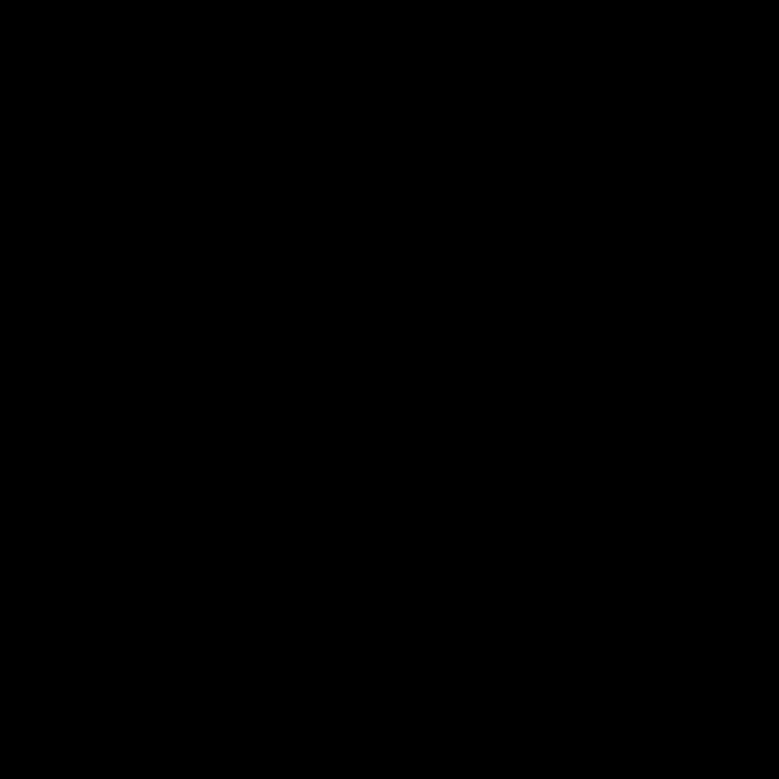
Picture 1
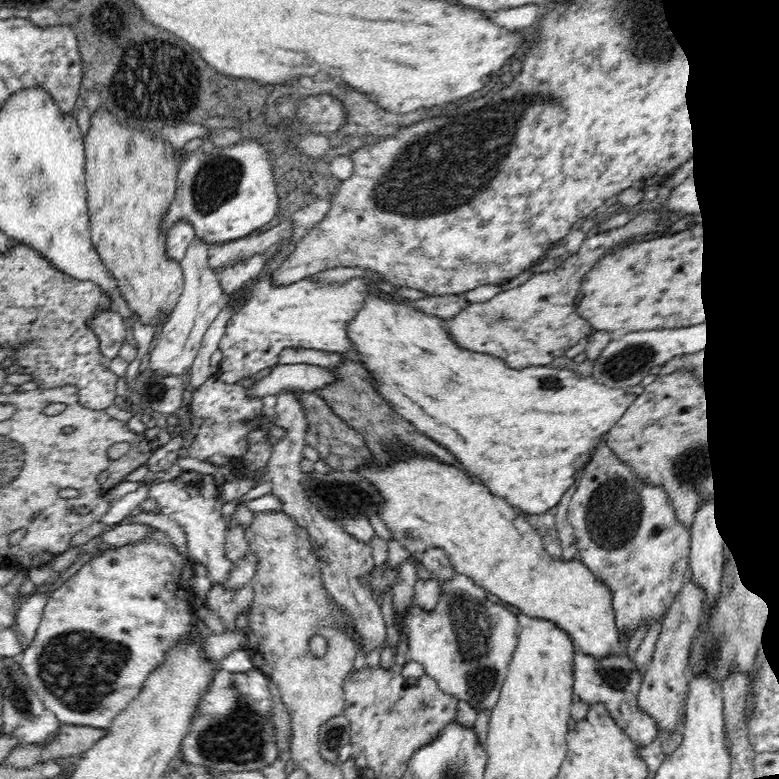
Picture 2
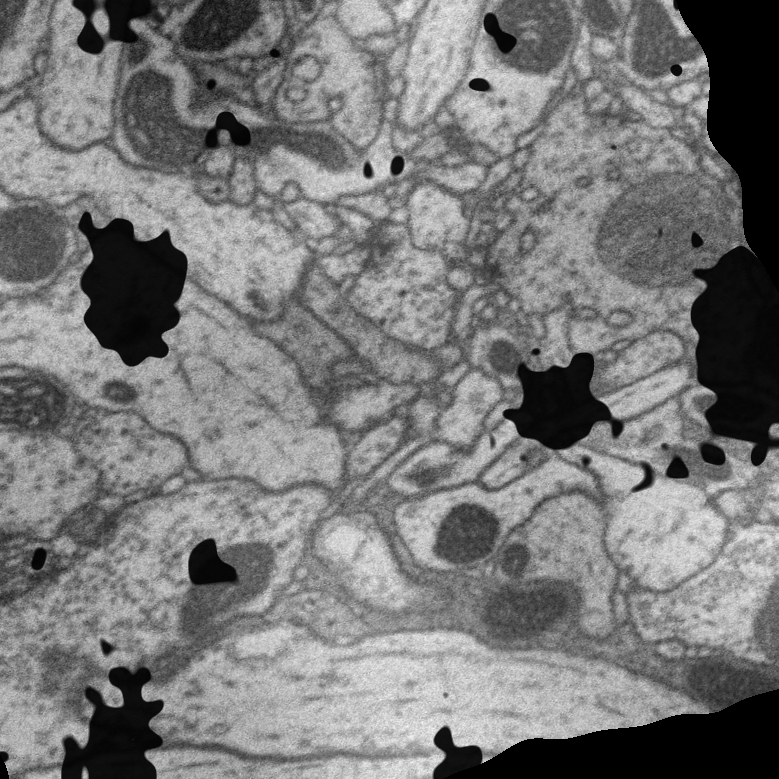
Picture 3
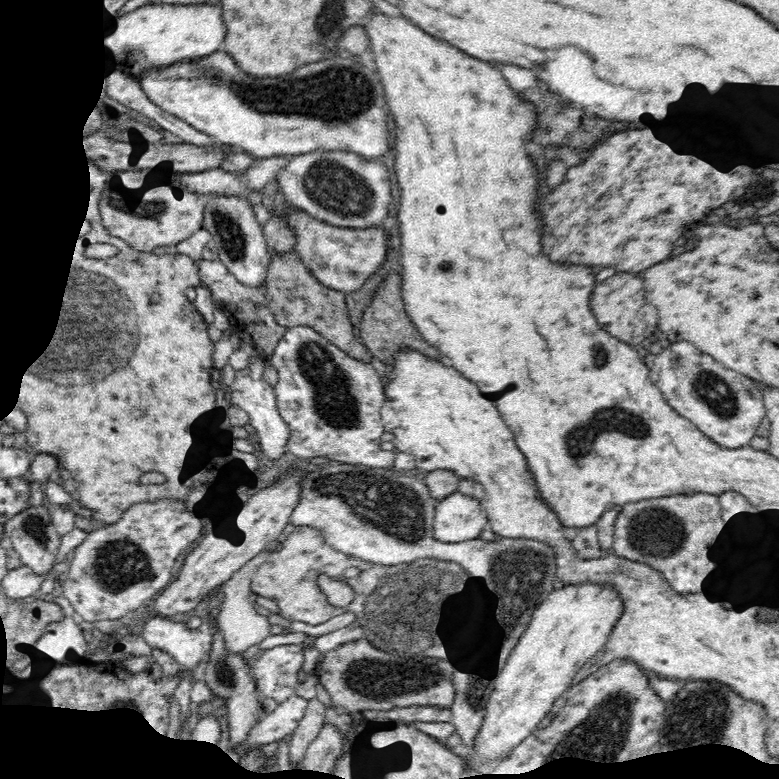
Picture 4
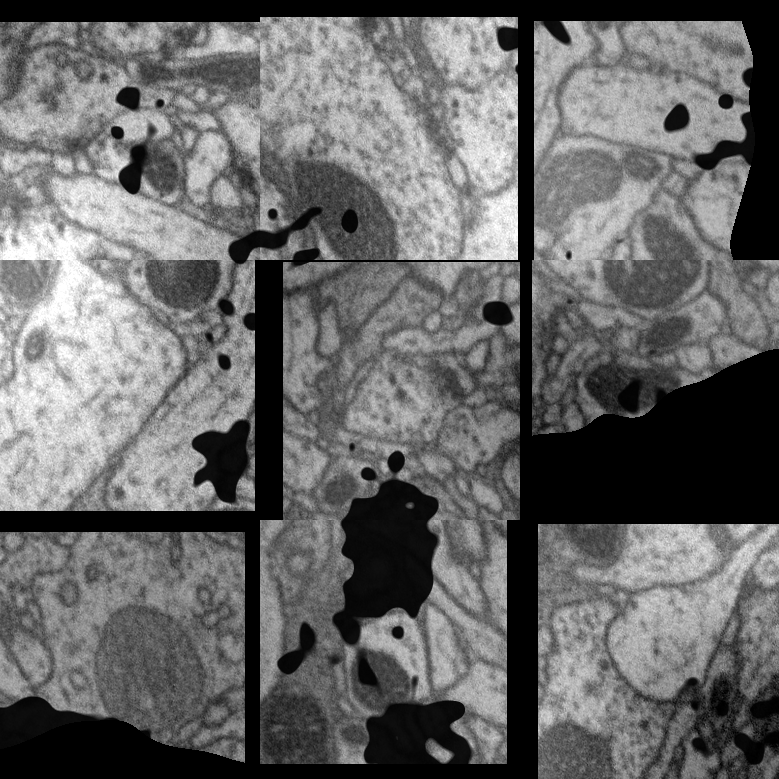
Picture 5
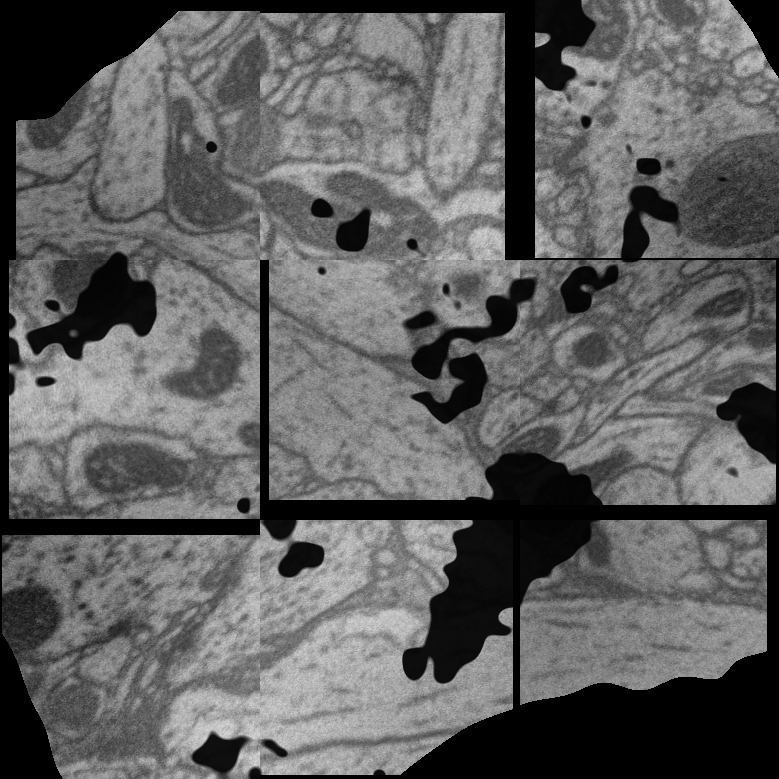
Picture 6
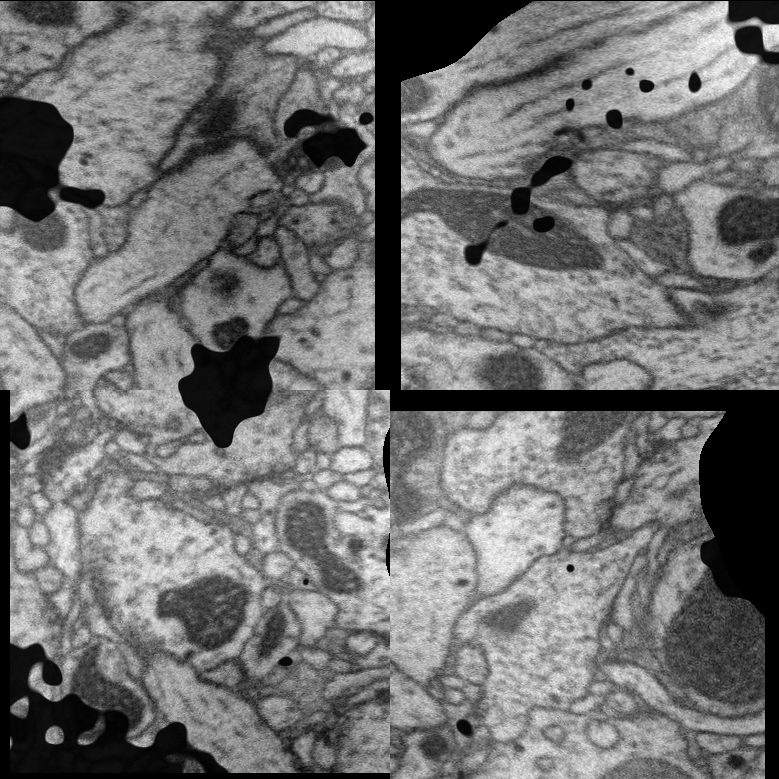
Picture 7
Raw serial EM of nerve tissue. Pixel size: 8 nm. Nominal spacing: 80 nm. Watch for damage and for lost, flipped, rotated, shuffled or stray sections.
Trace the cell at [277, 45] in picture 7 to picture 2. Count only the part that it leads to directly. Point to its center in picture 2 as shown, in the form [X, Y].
[293, 377]

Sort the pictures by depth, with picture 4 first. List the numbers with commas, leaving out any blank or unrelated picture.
4, 6, 3, 5, 2, 7

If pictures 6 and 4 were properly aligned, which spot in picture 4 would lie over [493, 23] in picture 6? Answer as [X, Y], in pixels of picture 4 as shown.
[173, 588]

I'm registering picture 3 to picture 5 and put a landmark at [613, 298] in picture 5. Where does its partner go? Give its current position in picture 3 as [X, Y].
[554, 70]

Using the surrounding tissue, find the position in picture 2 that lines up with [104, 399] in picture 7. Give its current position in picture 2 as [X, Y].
[147, 446]

